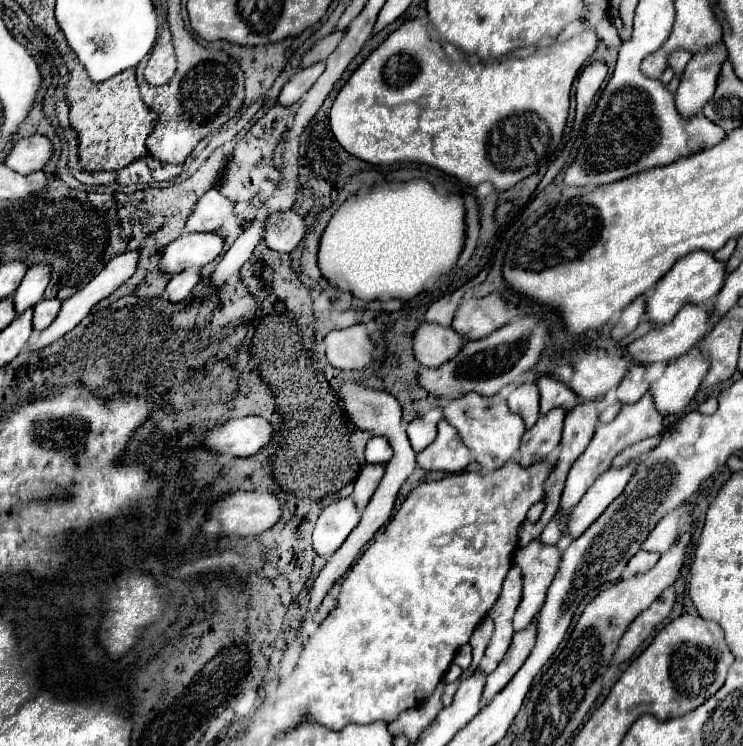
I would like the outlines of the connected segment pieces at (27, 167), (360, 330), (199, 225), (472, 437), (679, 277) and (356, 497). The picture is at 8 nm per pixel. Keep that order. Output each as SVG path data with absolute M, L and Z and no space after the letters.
M34 134L14 142L12 150L4 158L4 164L16 170L18 174L30 174L30 172L42 170L50 154L52 154L50 140L46 136Z
M364 324L332 330L324 342L328 362L338 370L364 370L374 360L376 342L368 336Z
M212 188L202 196L198 206L194 208L194 214L190 214L186 230L214 232L224 224L228 216L234 216L234 202L230 198L224 198L216 188Z
M466 394L464 398L452 400L442 416L458 430L462 442L474 452L474 460L482 464L484 470L498 470L504 466L520 448L520 440L526 432L522 418L506 406L506 400L500 396L482 398L478 394Z
M694 252L678 260L678 266L674 266L674 270L670 270L670 274L666 274L666 278L662 278L662 282L658 282L658 286L654 286L652 294L648 296L646 314L650 322L656 326L668 324L686 304L710 306L712 300L716 300L716 296L720 294L726 276L726 262L716 260L710 252Z
M366 464L362 468L360 476L354 482L354 492L352 492L352 500L356 502L358 508L364 508L370 502L374 490L378 488L384 476L384 470L386 470L386 464Z

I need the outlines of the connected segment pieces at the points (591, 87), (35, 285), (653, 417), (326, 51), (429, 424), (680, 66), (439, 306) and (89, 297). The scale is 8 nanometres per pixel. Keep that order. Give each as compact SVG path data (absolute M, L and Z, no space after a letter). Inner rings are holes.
M594 62L586 66L584 72L580 74L578 86L576 86L576 120L578 122L584 120L586 110L590 108L596 92L600 90L606 74L608 74L608 68L602 62Z
M44 264L30 266L22 284L14 292L14 308L22 314L26 308L36 306L42 300L42 294L50 282L50 268Z
M646 394L642 400L638 400L636 404L624 404L620 414L608 422L608 424L600 424L596 428L596 434L590 442L590 446L586 448L586 452L572 464L570 472L568 472L568 478L566 478L566 484L564 484L564 490L562 490L562 498L560 498L560 508L558 508L558 514L560 514L560 528L562 528L562 536L568 536L568 514L570 510L582 500L582 496L586 494L586 490L596 482L596 478L600 474L604 474L610 466L612 466L612 460L622 452L626 450L628 446L644 440L644 438L650 438L650 436L658 436L662 432L662 424L664 424L664 418L662 414L658 414L654 410L654 404L650 402L650 394Z
M338 30L338 32L328 34L328 36L322 38L320 42L316 42L316 44L312 46L312 50L304 54L304 58L302 58L302 68L304 68L304 66L310 66L310 64L314 64L314 62L326 60L326 58L334 52L334 48L336 48L338 42L342 40L342 36L344 36L344 30Z
M418 416L408 424L406 434L408 434L408 440L410 440L414 452L420 452L436 438L436 420Z
M676 50L674 54L670 54L670 58L668 59L668 67L672 68L676 75L681 75L691 58L691 53L685 50Z
M456 290L450 296L440 298L438 302L434 302L428 312L426 312L426 322L436 322L440 326L450 326L454 320L454 314L458 310L458 304L462 300L462 290Z
M128 250L128 252L122 252L122 254L118 254L118 256L114 256L102 270L100 270L100 274L96 276L96 278L92 278L82 290L78 290L72 298L68 298L68 300L64 300L62 302L62 310L60 310L60 314L58 314L58 318L50 324L50 328L46 328L46 330L42 330L40 332L40 336L38 336L38 340L36 342L32 342L28 348L30 350L38 350L38 348L44 348L44 346L48 346L50 342L54 342L54 340L58 340L60 336L64 336L66 332L70 332L82 318L86 318L88 314L90 314L90 310L100 302L100 300L104 300L104 298L108 298L114 290L118 290L122 284L126 284L126 280L136 272L136 268L138 268L138 250Z

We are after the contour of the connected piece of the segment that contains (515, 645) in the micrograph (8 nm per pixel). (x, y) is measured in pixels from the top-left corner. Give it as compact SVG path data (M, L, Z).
M534 618L530 622L530 626L526 626L520 632L514 632L512 644L510 644L504 660L498 664L498 668L494 670L494 674L490 674L486 678L484 702L488 702L494 694L498 694L498 690L502 690L510 682L510 678L516 674L516 670L526 662L528 654L534 648L534 642L536 642L536 632L538 632L536 624L538 624L538 620Z

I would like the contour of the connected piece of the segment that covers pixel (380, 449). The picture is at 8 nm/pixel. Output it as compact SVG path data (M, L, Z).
M372 436L366 446L368 462L388 462L392 458L392 446L386 436Z

